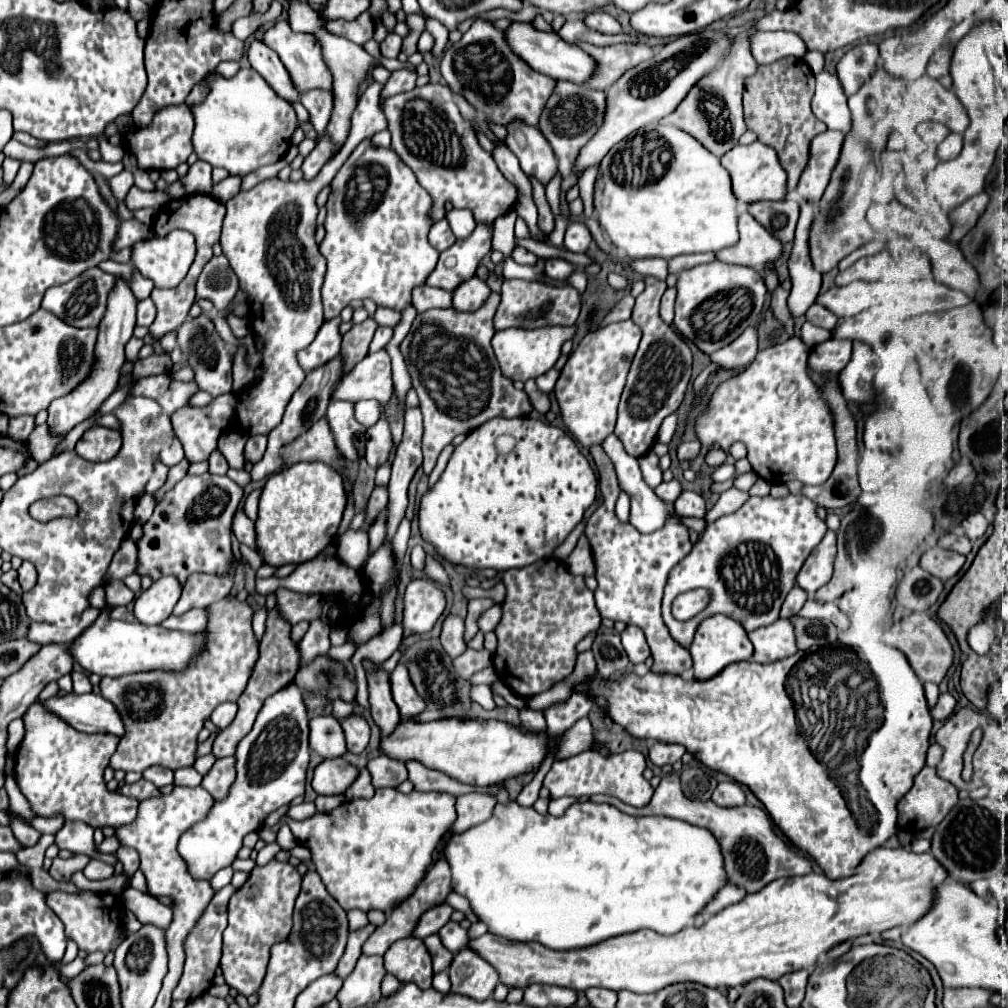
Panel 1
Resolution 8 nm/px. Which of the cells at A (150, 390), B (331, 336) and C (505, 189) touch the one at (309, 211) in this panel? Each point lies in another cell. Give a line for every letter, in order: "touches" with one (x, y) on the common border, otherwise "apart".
A: touches (180, 408)
B: touches (305, 347)
C: touches (383, 114)

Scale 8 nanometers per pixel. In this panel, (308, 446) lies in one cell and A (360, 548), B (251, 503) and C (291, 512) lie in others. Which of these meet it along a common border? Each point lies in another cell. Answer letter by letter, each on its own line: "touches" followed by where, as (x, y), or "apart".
A: touches (339, 537)
B: apart
C: touches (342, 481)

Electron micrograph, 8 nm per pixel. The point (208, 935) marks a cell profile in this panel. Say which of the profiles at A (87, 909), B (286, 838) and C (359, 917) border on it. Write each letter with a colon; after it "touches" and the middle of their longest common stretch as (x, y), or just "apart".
A: apart
B: apart
C: apart

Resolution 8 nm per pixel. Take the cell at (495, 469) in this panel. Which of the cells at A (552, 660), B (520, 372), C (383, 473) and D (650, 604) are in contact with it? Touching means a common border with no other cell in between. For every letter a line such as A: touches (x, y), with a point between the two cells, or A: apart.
A: touches (526, 564)
B: apart
C: apart
D: touches (598, 481)

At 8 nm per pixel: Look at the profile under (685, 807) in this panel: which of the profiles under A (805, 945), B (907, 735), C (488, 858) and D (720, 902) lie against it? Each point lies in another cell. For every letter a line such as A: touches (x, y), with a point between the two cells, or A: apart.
A: touches (780, 878)
B: touches (796, 847)
C: touches (673, 818)
D: touches (740, 886)

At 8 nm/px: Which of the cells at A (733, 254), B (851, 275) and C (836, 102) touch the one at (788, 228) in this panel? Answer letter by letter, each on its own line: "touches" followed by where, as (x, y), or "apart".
A: touches (763, 225)
B: apart
C: apart

